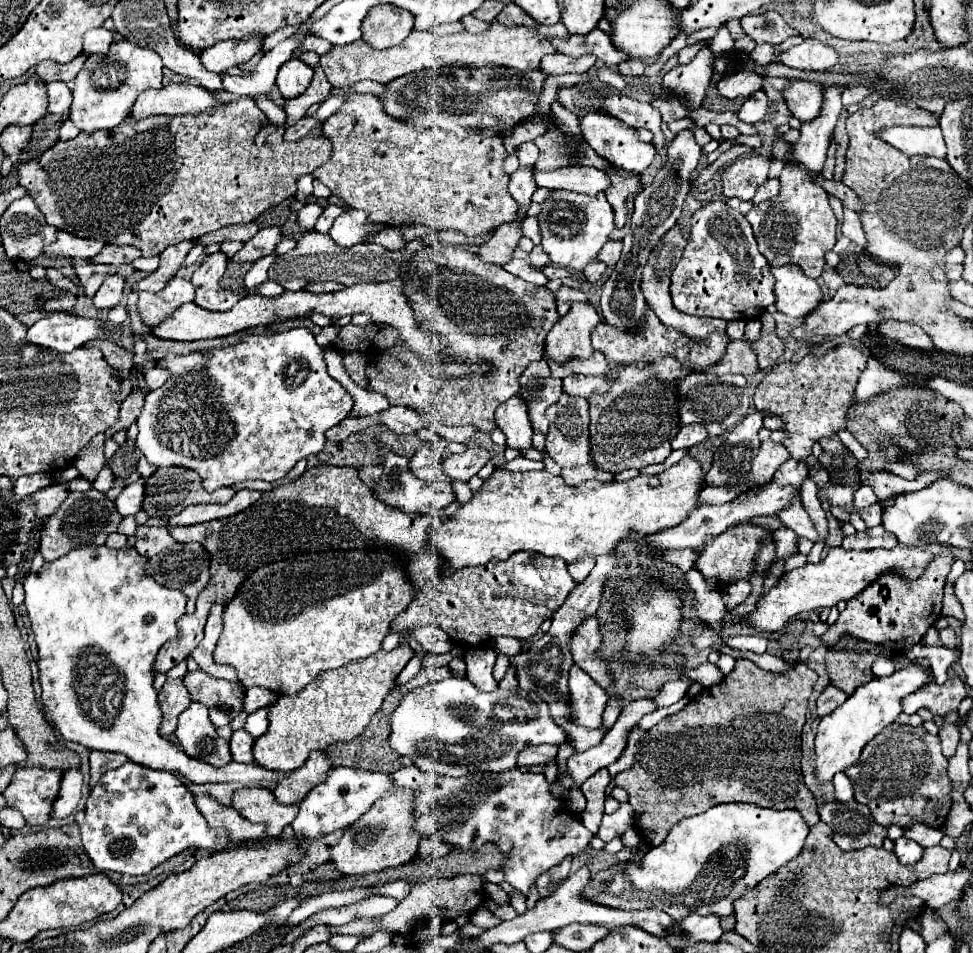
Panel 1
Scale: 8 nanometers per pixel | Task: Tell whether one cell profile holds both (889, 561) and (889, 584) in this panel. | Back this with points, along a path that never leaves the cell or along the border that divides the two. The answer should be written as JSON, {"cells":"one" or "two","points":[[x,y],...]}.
{"cells":"two","points":[[853,599],[863,592],[865,588],[874,584],[881,576],[888,573],[896,574],[906,581],[915,581],[925,573],[929,564]]}

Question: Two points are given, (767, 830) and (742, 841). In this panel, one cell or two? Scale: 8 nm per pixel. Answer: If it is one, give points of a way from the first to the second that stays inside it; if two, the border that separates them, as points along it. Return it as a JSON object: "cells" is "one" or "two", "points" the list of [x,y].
{"cells":"one","points":[[755,833]]}

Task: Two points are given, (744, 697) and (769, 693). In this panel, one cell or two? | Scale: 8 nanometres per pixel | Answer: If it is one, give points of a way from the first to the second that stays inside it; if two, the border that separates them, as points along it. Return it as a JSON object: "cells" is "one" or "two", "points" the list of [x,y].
{"cells":"one","points":[[757,697]]}

